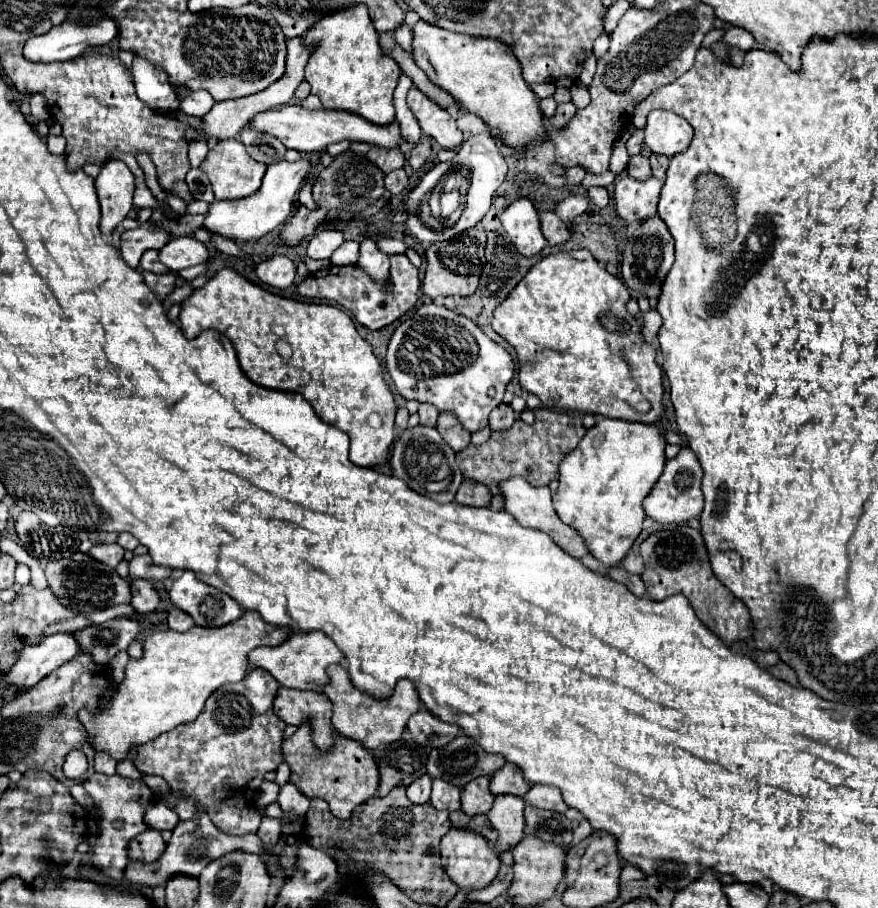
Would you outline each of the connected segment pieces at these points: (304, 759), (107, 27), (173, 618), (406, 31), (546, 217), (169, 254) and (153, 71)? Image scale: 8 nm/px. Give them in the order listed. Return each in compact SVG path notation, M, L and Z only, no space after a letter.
M303 725L295 731L293 737L283 741L283 761L291 769L289 783L293 783L305 797L313 799L319 797L329 803L329 809L339 819L349 819L351 811L373 797L379 787L379 771L375 765L373 755L357 741L345 739L335 735L335 745L331 753L319 753L315 751L315 745L311 741L311 727Z
M103 17L103 21L65 21L59 27L53 27L47 35L31 37L23 49L23 55L29 61L67 61L79 57L87 47L101 47L109 45L117 37L117 23L109 17Z
M171 609L169 615L167 615L167 625L169 625L169 629L173 629L173 631L185 633L185 631L189 631L195 623L193 623L193 619L191 619L187 613L183 613L181 609Z
M407 23L399 25L399 29L395 29L395 41L405 49L405 51L411 51L411 39L413 39L413 33L411 33L411 27Z
M551 211L539 213L539 219L541 219L541 231L549 245L559 245L569 239L567 225L555 213L551 213Z
M175 237L159 251L159 259L171 271L181 271L185 267L205 263L207 261L207 249L195 237Z
M135 57L131 65L131 75L137 97L143 103L147 103L155 111L177 111L179 99L163 69L151 65L149 61L143 61L143 57Z

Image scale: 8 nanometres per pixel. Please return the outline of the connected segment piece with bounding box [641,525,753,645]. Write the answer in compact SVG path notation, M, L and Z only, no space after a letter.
M679 525L675 529L651 533L641 543L641 557L645 561L641 579L651 599L663 601L677 593L685 595L703 625L707 625L727 645L735 641L745 641L753 635L747 607L713 575L703 537L697 529L691 529L689 525Z

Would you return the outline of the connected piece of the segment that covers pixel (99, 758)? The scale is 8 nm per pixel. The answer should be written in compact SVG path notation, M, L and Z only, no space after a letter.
M103 751L95 753L95 771L103 773L103 775L113 775L115 765L117 765L117 761L109 753L103 753Z

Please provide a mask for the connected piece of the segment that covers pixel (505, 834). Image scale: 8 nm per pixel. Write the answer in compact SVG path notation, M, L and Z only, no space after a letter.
M497 795L493 801L493 807L489 809L487 817L493 829L497 829L499 839L495 843L495 849L509 851L513 849L525 835L525 819L523 819L525 803L517 795Z

